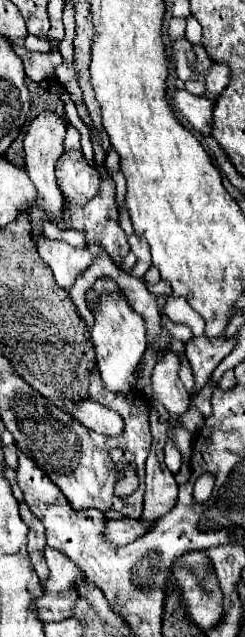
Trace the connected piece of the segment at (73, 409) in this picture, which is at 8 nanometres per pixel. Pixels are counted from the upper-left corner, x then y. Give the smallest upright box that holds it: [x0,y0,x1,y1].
[62,400,122,436]

